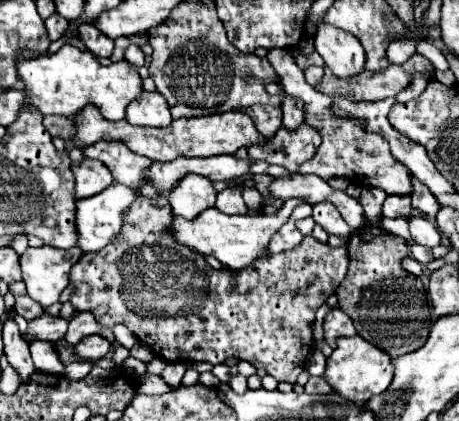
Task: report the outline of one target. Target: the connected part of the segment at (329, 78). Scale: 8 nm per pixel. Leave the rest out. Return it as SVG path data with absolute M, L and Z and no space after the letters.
M420 54L410 56L402 66L392 64L380 72L366 70L348 80L336 78L328 68L324 68L324 78L316 86L316 90L320 90L322 94L328 94L328 96L352 98L352 102L360 102L360 100L378 102L378 100L396 96L400 90L404 90L410 84L412 74L416 70L430 70L430 68L432 68L432 64Z

